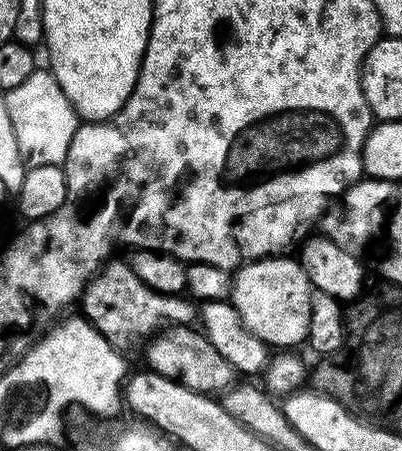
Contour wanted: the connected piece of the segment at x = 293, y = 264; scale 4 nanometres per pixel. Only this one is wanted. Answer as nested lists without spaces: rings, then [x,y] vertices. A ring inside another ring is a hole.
[[[275,256],[271,260],[261,260],[258,264],[251,264],[238,273],[233,302],[241,318],[245,318],[245,324],[249,326],[255,340],[266,349],[302,348],[312,343],[313,326],[317,326],[317,302],[320,291],[319,276],[310,259],[298,256]]]

